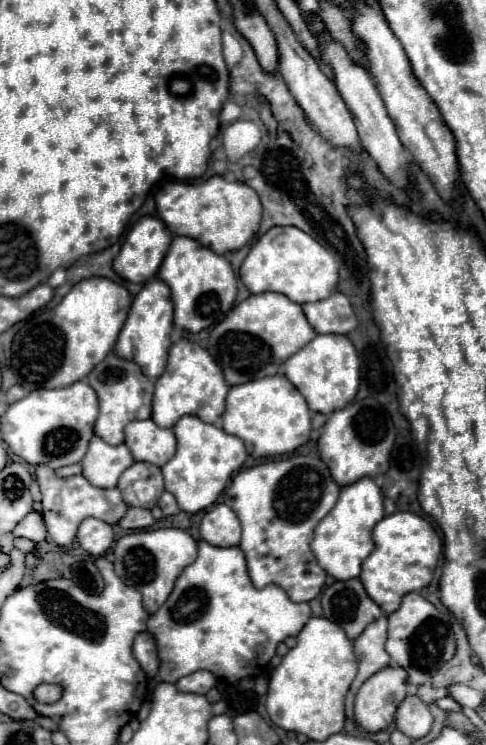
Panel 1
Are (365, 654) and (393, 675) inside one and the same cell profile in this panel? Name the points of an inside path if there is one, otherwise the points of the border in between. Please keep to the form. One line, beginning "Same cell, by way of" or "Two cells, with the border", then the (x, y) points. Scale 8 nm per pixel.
Two cells, with the border (354, 721), (353, 707), (358, 690), (370, 676), (391, 665)

